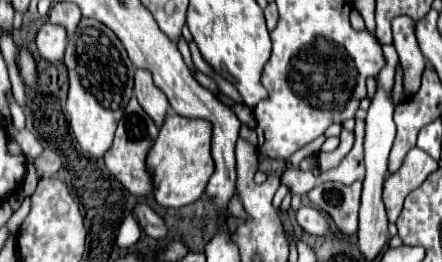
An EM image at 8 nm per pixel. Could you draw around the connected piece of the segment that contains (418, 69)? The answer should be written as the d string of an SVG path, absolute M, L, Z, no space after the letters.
M399 16L393 20L393 46L397 48L403 68L403 94L409 98L419 90L421 76L425 72L425 58L417 46L413 20L409 16Z

